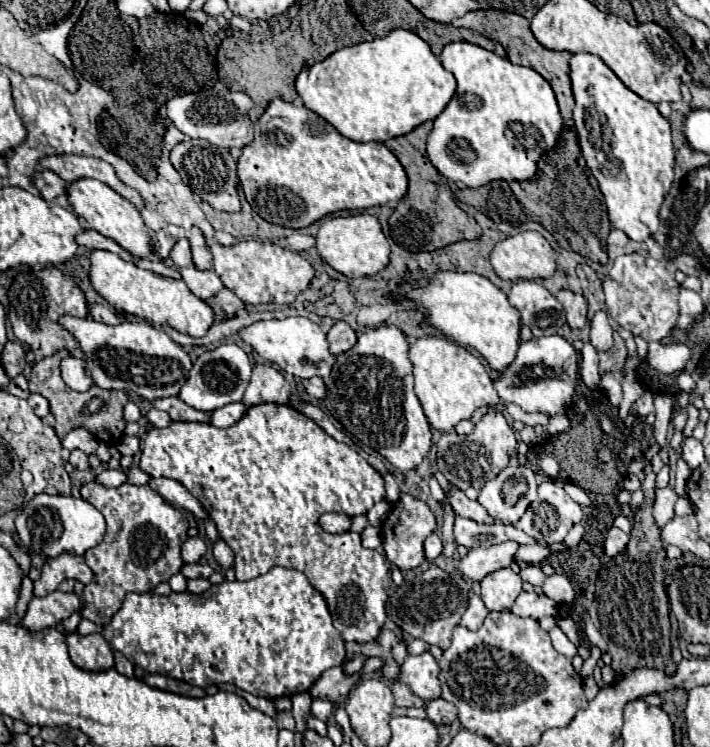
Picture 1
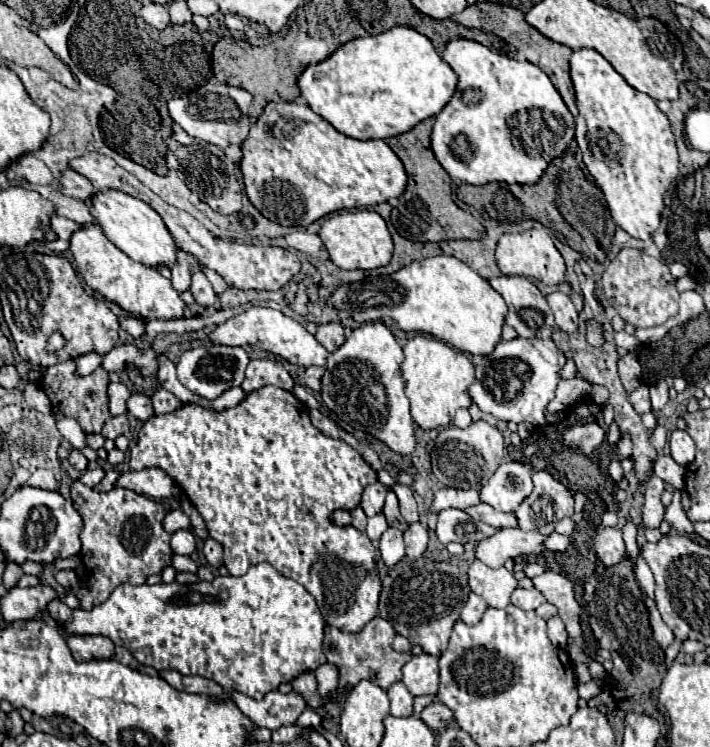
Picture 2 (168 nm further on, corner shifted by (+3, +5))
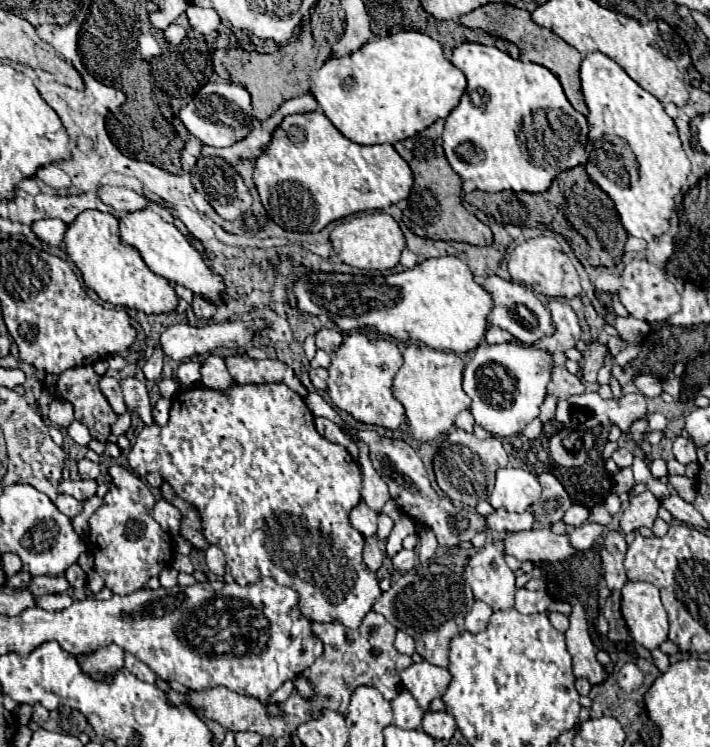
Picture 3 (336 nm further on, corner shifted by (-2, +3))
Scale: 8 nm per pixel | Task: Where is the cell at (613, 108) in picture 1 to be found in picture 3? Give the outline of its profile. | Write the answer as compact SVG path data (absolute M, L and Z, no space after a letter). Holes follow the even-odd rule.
M589 53L585 55L581 63L581 87L585 95L585 103L589 107L589 141L591 141L591 157L585 165L589 177L593 181L599 181L607 171L633 171L633 181L637 187L601 187L615 203L615 209L621 217L623 227L629 235L641 237L645 241L651 241L655 237L661 237L669 231L669 219L673 215L673 203L675 195L681 191L683 183L687 181L691 173L691 163L681 147L677 127L673 119L665 113L661 101L653 97L649 91L639 87L613 59L609 59L603 53Z

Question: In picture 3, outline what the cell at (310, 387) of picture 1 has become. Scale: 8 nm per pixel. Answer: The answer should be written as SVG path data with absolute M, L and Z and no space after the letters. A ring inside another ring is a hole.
M311 369L309 377L311 377L311 383L315 389L319 389L319 391L327 389L327 369Z

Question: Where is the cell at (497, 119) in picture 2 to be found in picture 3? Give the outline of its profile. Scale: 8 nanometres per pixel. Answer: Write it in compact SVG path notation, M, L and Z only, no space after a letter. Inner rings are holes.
M461 43L459 47L455 47L451 63L465 73L467 77L465 93L469 97L463 97L447 117L443 131L443 149L449 165L455 169L455 173L459 173L461 179L471 179L477 185L477 189L487 193L499 193L505 189L517 193L519 191L543 193L549 189L551 181L559 171L587 163L583 147L583 141L587 141L589 131L587 119L571 107L559 79L549 69L537 63L525 63L521 59L513 59L505 51L499 51L497 47L485 47L479 43Z

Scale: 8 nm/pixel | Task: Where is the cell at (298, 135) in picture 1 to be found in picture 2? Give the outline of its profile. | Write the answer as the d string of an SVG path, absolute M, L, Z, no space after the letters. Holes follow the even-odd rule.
M270 101L258 121L252 123L250 135L242 143L240 169L250 203L270 221L296 227L306 227L332 211L378 205L392 197L400 197L406 189L404 165L382 139L358 141L346 137L326 119L316 115L308 105L288 101Z

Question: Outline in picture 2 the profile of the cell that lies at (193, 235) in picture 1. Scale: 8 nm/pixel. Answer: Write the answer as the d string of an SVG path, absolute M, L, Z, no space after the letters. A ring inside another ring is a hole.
M204 271L192 273L192 285L190 285L190 291L194 293L196 301L198 301L200 305L204 305L204 307L210 307L210 305L214 305L214 303L218 301L218 297L216 297L216 293L212 291L212 285L208 283Z

